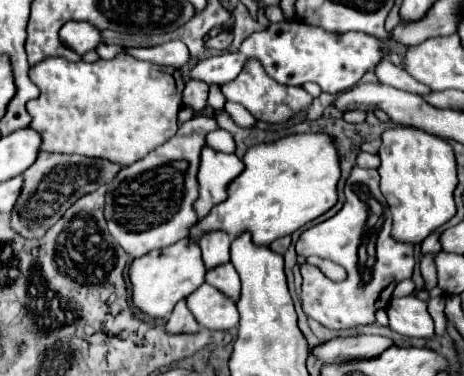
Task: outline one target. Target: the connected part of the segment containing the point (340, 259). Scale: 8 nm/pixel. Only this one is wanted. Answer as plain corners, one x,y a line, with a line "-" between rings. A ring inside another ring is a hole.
354,166
344,186
344,206
330,220
308,228
296,242
296,252
304,258
320,256
346,270
346,280
332,282
318,266
302,266
302,308
322,326
342,330
374,322
374,312
388,306
390,292
398,282
412,276
414,246
392,238
392,220
388,204
378,188
378,172
-
364,248
364,274
358,266
358,252

